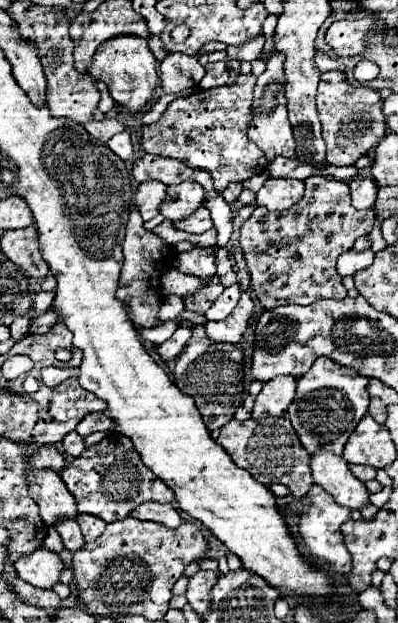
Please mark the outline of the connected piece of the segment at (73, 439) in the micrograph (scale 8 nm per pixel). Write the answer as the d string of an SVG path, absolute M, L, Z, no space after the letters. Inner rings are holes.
M71 431L71 433L63 439L63 449L65 449L67 455L77 457L77 455L85 449L85 445L83 445L83 437L81 437L77 431Z

